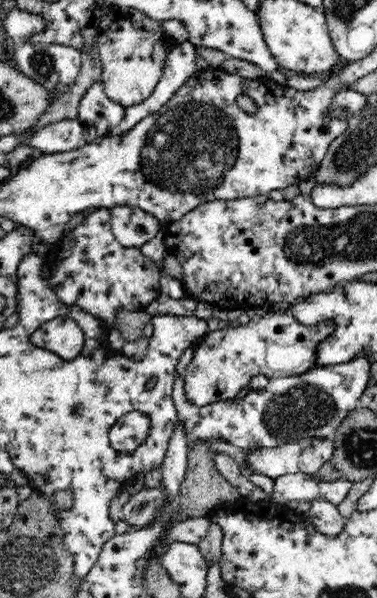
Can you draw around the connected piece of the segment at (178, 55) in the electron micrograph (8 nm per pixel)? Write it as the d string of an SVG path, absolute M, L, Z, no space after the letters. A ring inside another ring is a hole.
M186 41L177 44L168 52L168 58L164 63L162 78L154 88L154 92L138 105L127 107L124 118L118 126L111 128L106 135L121 135L128 132L138 121L147 119L153 112L156 112L163 104L174 96L175 92L192 76L196 71L197 47Z

